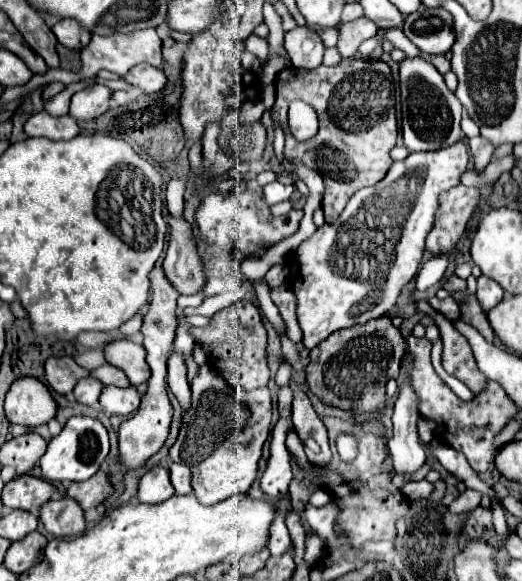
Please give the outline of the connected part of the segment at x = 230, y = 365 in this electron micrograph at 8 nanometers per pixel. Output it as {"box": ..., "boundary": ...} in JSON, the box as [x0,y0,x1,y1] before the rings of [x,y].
{"box":[190,301,270,391],"boundary":[[[236,301],[230,307],[220,309],[208,327],[192,327],[190,333],[202,345],[210,347],[212,361],[222,371],[222,375],[236,389],[252,391],[256,387],[268,385],[270,369],[268,369],[268,353],[266,353],[266,329],[262,323],[260,309],[252,301]]]}

